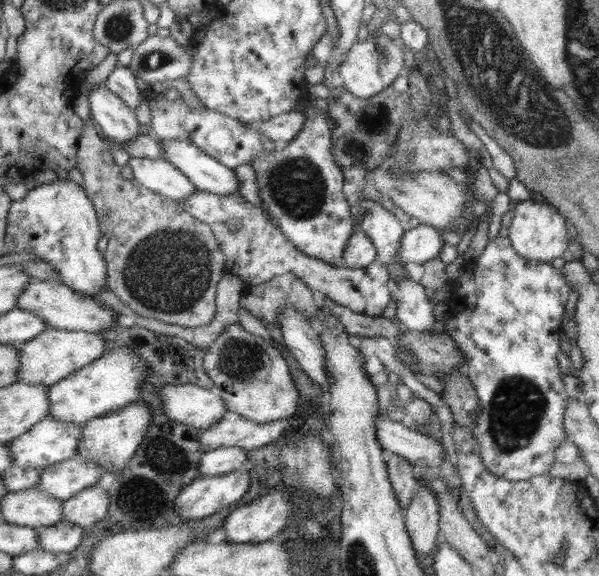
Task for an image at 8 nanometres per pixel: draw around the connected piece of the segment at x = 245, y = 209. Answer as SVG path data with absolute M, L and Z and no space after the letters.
M204 191L181 201L182 208L193 218L207 224L214 234L217 245L226 257L226 273L238 276L247 286L261 285L283 273L293 271L305 285L309 285L319 306L325 298L364 316L382 317L391 304L389 270L378 262L362 269L335 267L309 257L296 247L264 214L239 195L215 195Z

